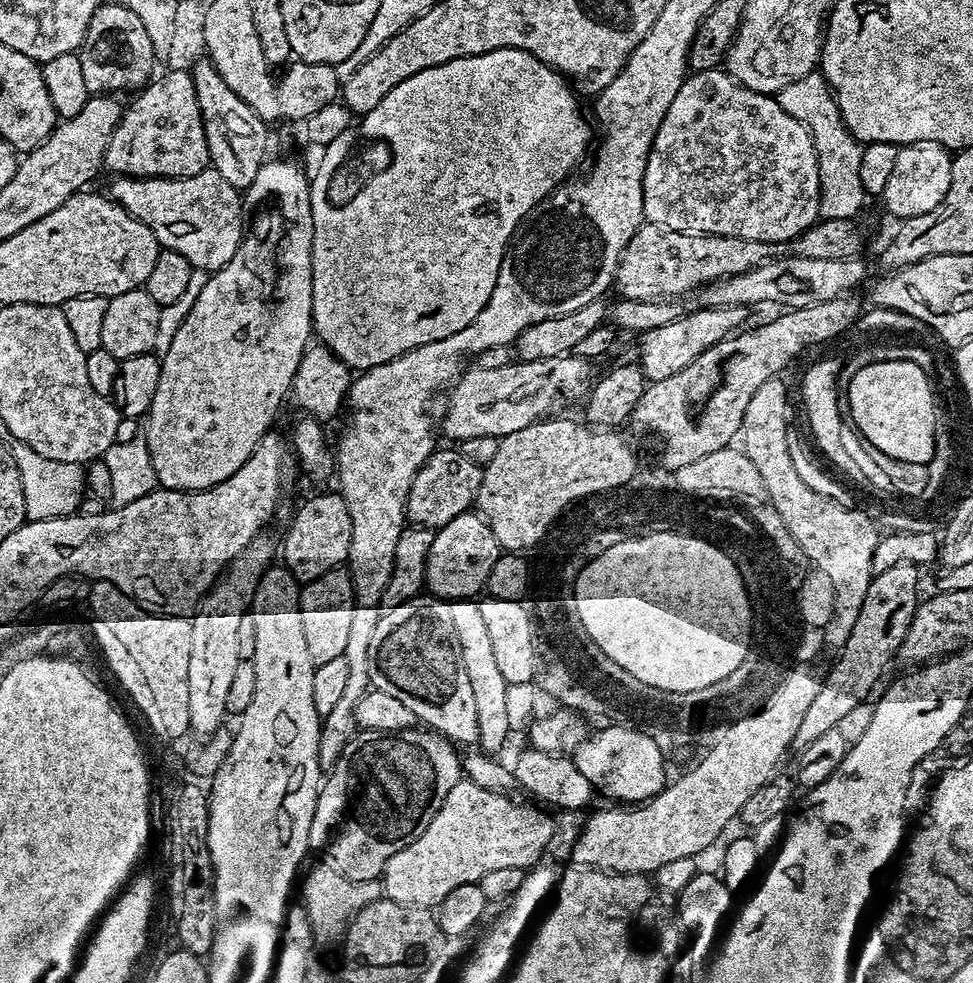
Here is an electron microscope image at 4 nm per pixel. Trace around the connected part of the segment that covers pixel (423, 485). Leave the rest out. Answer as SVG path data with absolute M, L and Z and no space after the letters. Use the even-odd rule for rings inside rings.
M455 447L443 448L432 453L410 486L404 511L409 525L435 530L446 526L446 522L454 522L458 514L475 505L478 486L482 486L483 467L470 462L470 458L463 456Z

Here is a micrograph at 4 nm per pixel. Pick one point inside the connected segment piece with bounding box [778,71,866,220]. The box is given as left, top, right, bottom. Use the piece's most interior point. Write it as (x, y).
(810, 99)

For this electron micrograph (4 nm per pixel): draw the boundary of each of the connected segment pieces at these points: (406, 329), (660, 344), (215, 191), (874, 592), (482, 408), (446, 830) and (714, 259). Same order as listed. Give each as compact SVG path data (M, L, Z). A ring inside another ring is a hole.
M503 48L502 50L494 50L486 54L454 58L442 66L434 66L430 70L422 70L418 74L406 78L406 82L399 82L398 86L394 86L372 110L362 116L362 119L359 121L359 124L361 122L360 128L358 124L351 130L338 134L338 138L334 138L334 142L330 142L323 149L324 157L321 158L320 165L316 168L316 176L314 172L310 180L310 206L312 207L312 217L314 218L314 238L312 239L312 326L319 343L324 344L325 347L332 351L337 359L344 363L349 370L363 370L365 368L373 368L374 366L382 366L382 362L390 362L418 346L426 346L430 342L438 342L442 338L450 338L450 334L458 334L458 330L466 330L466 326L470 326L470 322L474 322L474 318L478 318L482 306L486 306L486 302L498 282L498 270L504 261L504 253L507 252L508 245L512 243L512 237L516 235L516 230L519 228L520 223L524 221L524 217L532 209L537 208L555 188L565 183L573 175L571 172L579 166L580 159L584 155L586 155L585 157L589 155L588 139L591 136L593 139L594 132L593 129L592 132L588 129L588 124L584 121L583 114L580 113L580 104L576 99L578 99L577 93L570 87L569 81L561 73L557 72L555 68L551 68L548 64L543 64L543 62L531 56L528 52L523 52L517 48Z
M698 308L695 312L685 312L674 322L666 322L666 326L658 326L643 333L639 337L638 363L644 372L645 381L661 380L670 378L670 374L678 374L678 370L685 369L703 351L731 337L741 327L739 324L743 322L744 314L744 308Z
M201 170L190 178L177 180L174 184L144 186L138 191L141 192L132 192L126 196L126 203L132 213L152 231L157 245L178 250L178 254L186 257L193 269L203 270L208 274L218 271L222 266L226 266L226 262L230 262L230 258L234 258L246 231L246 220L245 217L240 217L241 193L234 186L230 186L230 182L222 178L222 174L214 170Z
M899 564L873 575L870 590L866 590L866 598L862 602L862 610L854 621L854 630L850 630L850 638L846 638L846 642L835 653L836 661L833 662L832 669L823 673L818 695L798 725L798 734L794 734L793 749L810 746L810 742L814 742L821 734L826 734L826 730L834 730L839 720L853 706L865 703L871 697L868 695L875 690L876 683L887 670L892 656L894 660L899 653L906 638L906 630L910 630L910 622L921 595L920 572L917 565Z
M575 354L520 360L498 369L469 367L447 389L448 401L444 404L444 417L438 420L439 431L443 435L445 432L452 442L514 434L514 430L522 430L537 420L551 417L556 404L564 404L567 400L583 401L594 380L592 368L589 361Z
M462 778L446 794L438 814L430 821L430 826L406 846L406 850L398 850L386 862L382 873L382 892L389 900L398 904L404 904L408 908L421 910L435 909L437 904L450 894L457 886L467 884L479 884L486 874L494 870L502 870L506 866L531 870L541 863L544 851L552 840L552 820L547 816L543 807L532 804L519 804L511 800L511 795L503 792L491 792L482 786L473 783L472 780Z
M645 222L634 238L630 238L622 254L614 288L625 300L684 298L702 284L727 280L729 276L759 268L773 252L773 245L757 240L743 240L737 236L695 236Z

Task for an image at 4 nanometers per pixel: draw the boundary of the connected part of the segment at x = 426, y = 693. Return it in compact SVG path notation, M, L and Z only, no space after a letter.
M421 594L387 609L374 626L374 638L370 638L368 683L375 691L398 698L421 725L453 744L477 743L474 693L460 661L450 603Z

